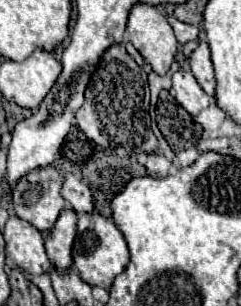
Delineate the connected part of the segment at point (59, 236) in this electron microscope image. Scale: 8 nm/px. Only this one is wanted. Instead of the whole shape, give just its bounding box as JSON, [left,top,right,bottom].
[45,205,77,269]

